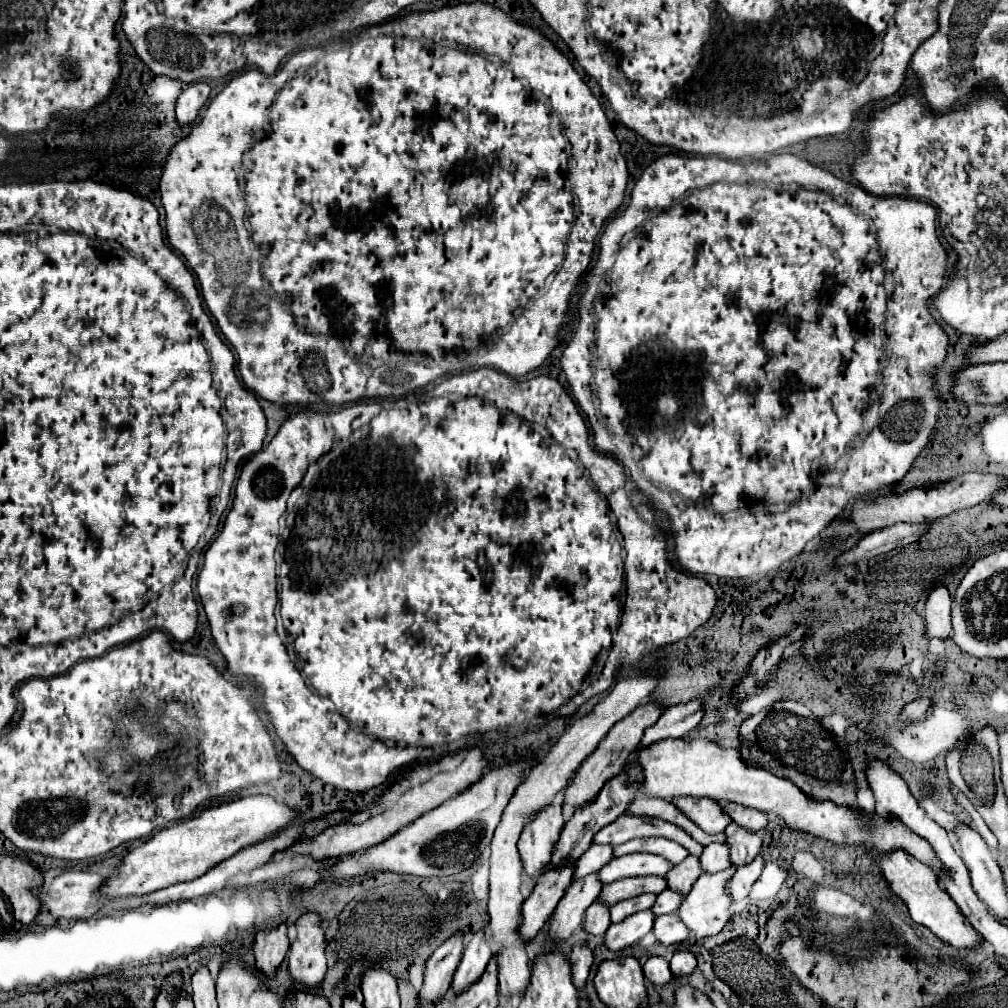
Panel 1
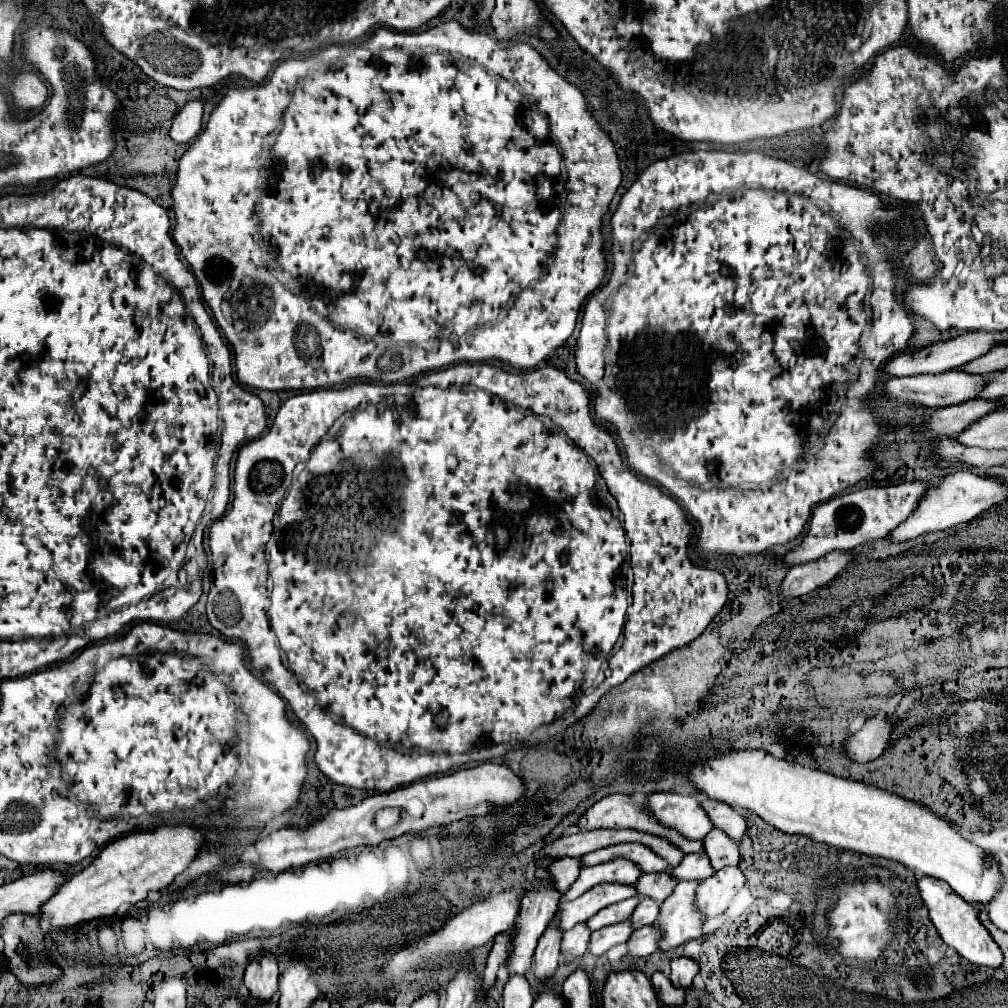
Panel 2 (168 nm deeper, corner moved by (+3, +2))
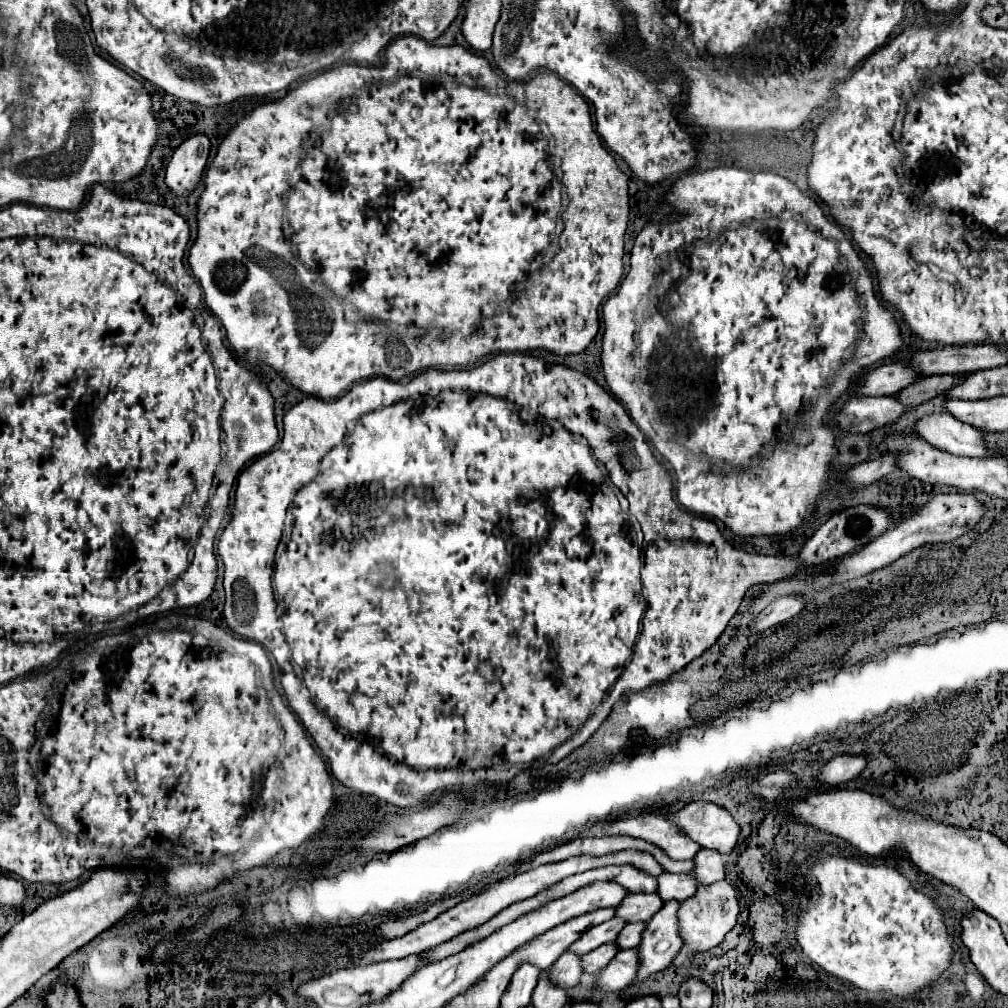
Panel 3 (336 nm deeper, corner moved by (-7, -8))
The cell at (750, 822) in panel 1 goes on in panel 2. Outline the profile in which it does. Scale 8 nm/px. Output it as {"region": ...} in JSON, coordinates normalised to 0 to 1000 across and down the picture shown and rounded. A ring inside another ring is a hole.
{"region":[[[701,792],[699,796],[695,796],[695,802],[701,806],[707,821],[719,825],[725,833],[733,835],[741,823],[741,815],[735,808],[731,808],[725,800],[721,800],[719,796],[713,794],[705,794]]]}

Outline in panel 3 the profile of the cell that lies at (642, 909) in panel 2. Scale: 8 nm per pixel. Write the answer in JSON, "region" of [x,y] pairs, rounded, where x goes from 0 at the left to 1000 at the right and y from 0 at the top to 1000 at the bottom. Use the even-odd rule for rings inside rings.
{"region":[[[638,915],[622,917],[622,919],[618,921],[618,925],[614,927],[614,931],[612,931],[614,940],[616,940],[616,942],[620,942],[620,940],[632,940],[634,935],[636,935],[636,927],[638,927],[640,919],[642,919],[642,917],[638,917]]]}

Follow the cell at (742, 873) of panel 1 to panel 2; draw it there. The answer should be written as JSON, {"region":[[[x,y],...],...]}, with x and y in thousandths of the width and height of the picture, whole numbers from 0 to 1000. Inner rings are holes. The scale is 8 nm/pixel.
{"region":[[[731,859],[715,861],[705,871],[697,873],[691,879],[689,899],[693,901],[699,913],[705,913],[721,903],[723,895],[737,879],[739,879],[739,869]]]}

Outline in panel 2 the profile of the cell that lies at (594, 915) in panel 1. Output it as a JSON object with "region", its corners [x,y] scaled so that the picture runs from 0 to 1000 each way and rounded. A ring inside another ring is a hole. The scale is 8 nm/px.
{"region":[[[572,917],[572,921],[566,921],[564,925],[559,925],[557,931],[557,946],[561,946],[563,952],[574,950],[582,944],[584,938],[584,921],[580,917]]]}

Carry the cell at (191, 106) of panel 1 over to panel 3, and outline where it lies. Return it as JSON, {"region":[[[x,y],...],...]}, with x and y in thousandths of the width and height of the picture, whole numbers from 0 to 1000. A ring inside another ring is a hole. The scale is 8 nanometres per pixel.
{"region":[[[193,133],[174,149],[164,175],[166,185],[174,192],[186,192],[195,185],[207,157],[207,147],[207,137],[203,133]]]}

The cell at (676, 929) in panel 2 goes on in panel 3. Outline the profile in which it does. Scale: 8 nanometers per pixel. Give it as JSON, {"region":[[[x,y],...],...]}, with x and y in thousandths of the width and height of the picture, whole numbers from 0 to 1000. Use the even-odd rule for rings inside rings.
{"region":[[[662,895],[650,907],[650,911],[642,915],[634,938],[632,972],[638,972],[654,962],[660,962],[678,940],[678,931],[674,931],[672,903],[674,903],[674,895]]]}

